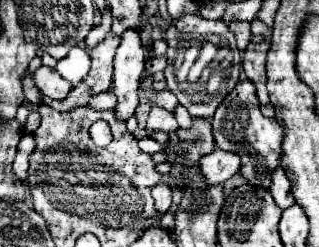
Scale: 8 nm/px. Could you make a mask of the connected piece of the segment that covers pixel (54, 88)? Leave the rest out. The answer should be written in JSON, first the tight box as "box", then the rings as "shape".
{"box":[34,66,72,100],"shape":[[[40,66],[34,72],[34,82],[40,88],[40,92],[52,100],[64,100],[68,96],[68,92],[72,90],[70,82],[64,80],[56,70],[52,70],[48,66]]]}

